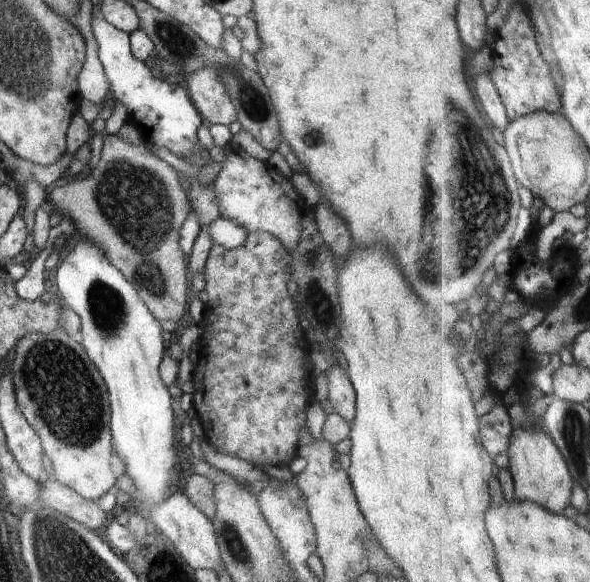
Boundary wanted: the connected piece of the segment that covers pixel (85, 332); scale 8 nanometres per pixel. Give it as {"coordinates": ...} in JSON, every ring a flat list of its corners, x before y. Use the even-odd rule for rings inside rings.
{"coordinates":[[83,238,73,245,69,255,52,272,50,287,58,294,59,300,73,309,81,319,79,343,97,371,101,373,109,391,113,449,123,461,125,473,133,479,130,484,135,486,139,493,139,497,134,501,135,505,131,507,132,511,137,511,149,522,149,509,169,497,167,487,171,487,177,479,175,467,187,465,179,440,180,430,174,422,173,399,159,377,159,365,168,347,161,334,163,329,119,269,111,265,105,253,89,239]]}

